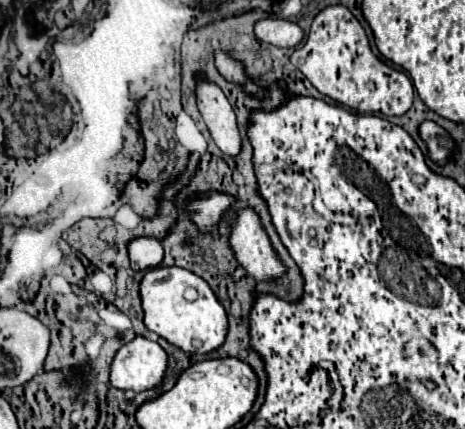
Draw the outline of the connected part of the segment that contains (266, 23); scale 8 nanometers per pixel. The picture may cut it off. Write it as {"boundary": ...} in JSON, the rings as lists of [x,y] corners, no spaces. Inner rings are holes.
{"boundary":[[[266,18],[256,24],[256,36],[262,42],[280,46],[280,48],[294,48],[296,44],[302,42],[304,32],[298,24],[282,18]]]}

